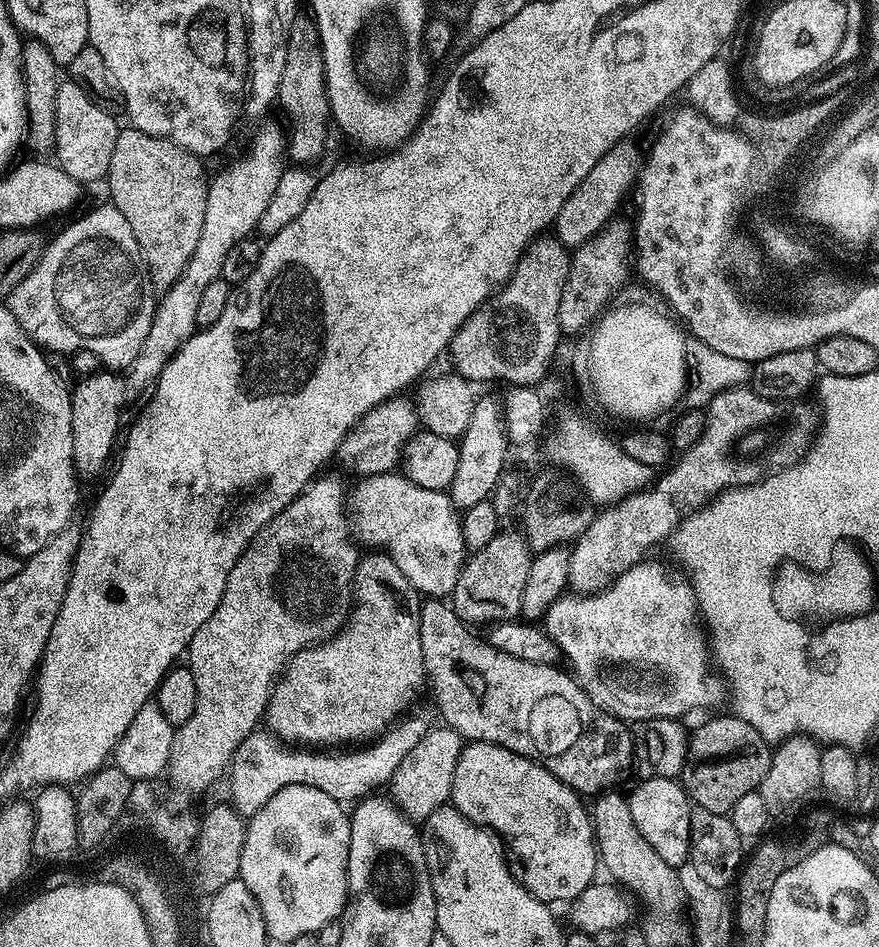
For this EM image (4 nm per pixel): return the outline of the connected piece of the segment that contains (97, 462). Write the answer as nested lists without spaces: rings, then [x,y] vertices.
[[[112,370],[95,372],[83,377],[79,383],[77,388],[71,389],[74,466],[81,477],[96,476],[103,470],[104,463],[113,459],[114,449],[121,435],[120,415],[124,412],[124,399],[129,399],[130,393],[125,377]]]

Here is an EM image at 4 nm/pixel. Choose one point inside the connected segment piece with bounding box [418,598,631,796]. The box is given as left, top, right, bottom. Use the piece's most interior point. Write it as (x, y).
(537, 710)

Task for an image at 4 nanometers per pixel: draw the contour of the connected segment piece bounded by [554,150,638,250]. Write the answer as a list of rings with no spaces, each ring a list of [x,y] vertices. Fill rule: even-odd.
[[[621,150],[607,152],[594,170],[582,178],[582,182],[562,202],[562,210],[558,210],[558,218],[554,225],[555,239],[559,240],[565,248],[575,250],[581,248],[588,240],[595,240],[597,236],[605,231],[608,219],[616,212],[616,207],[624,200],[624,195],[629,195],[633,187],[634,179],[638,171],[637,165],[628,161],[628,156]]]

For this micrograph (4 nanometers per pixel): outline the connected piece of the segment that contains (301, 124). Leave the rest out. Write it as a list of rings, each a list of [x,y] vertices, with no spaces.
[[[307,15],[293,19],[288,30],[286,66],[282,69],[282,82],[278,86],[278,108],[284,111],[288,123],[286,156],[293,165],[312,166],[324,152],[330,128],[328,95],[324,93],[324,63],[320,58],[320,40],[316,37],[315,23]]]

